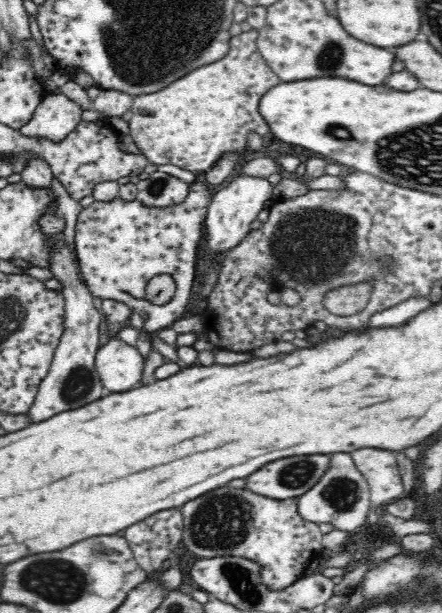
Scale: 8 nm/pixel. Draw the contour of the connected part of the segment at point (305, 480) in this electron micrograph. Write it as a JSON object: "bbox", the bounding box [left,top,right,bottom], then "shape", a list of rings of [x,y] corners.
{"bbox":[247,455,331,499],"shape":[[[299,455],[261,467],[247,479],[247,490],[273,499],[298,498],[331,467],[329,455]]]}

